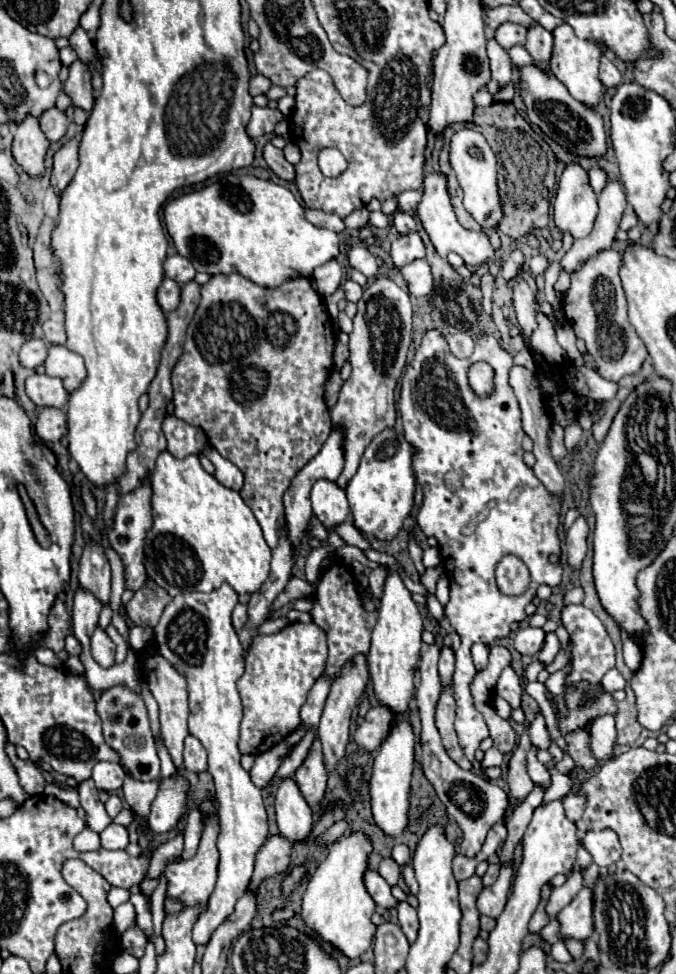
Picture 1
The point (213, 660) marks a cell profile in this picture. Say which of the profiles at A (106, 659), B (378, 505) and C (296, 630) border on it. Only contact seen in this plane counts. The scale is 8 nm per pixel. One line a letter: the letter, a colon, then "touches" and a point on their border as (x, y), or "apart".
A: apart
B: apart
C: touches (241, 704)

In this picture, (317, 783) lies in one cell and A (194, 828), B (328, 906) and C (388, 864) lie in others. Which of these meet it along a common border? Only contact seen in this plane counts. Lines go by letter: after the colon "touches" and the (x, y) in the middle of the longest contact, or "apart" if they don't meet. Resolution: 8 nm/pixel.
A: apart
B: apart
C: apart

